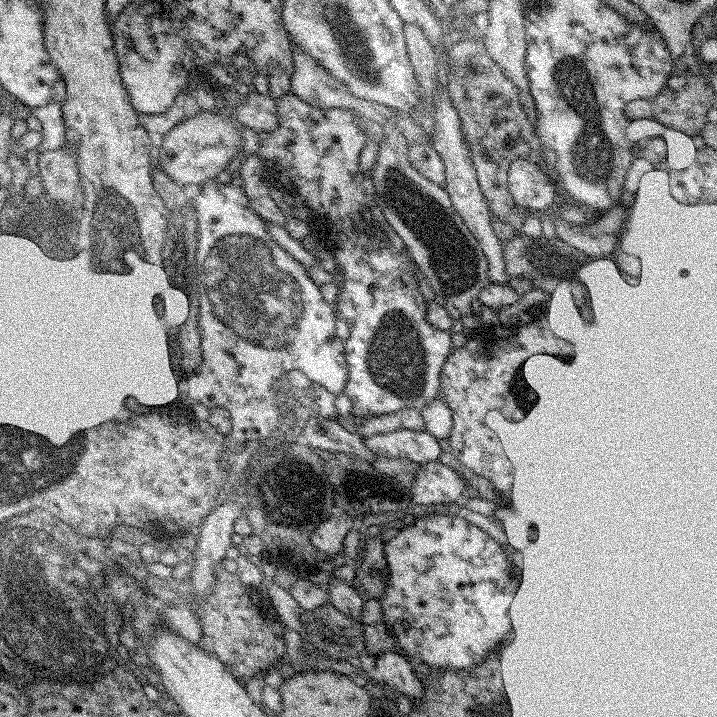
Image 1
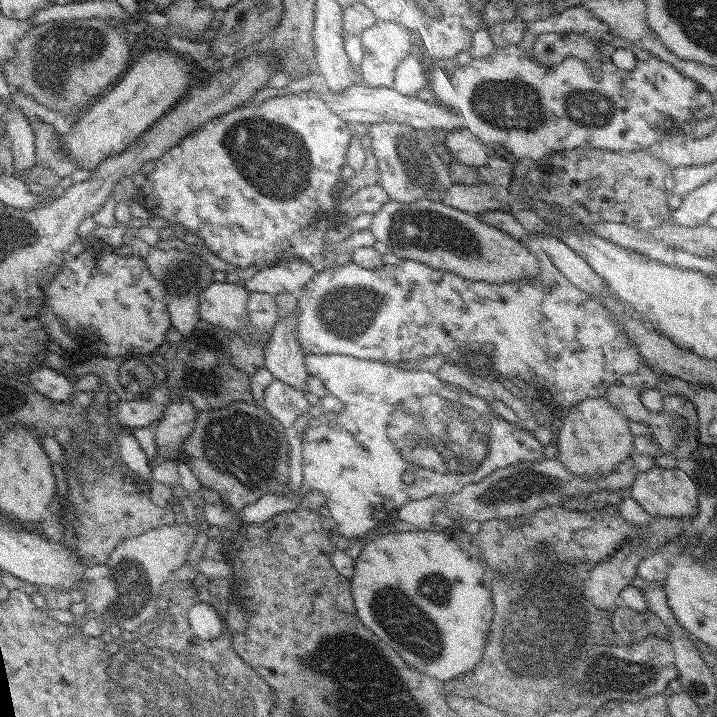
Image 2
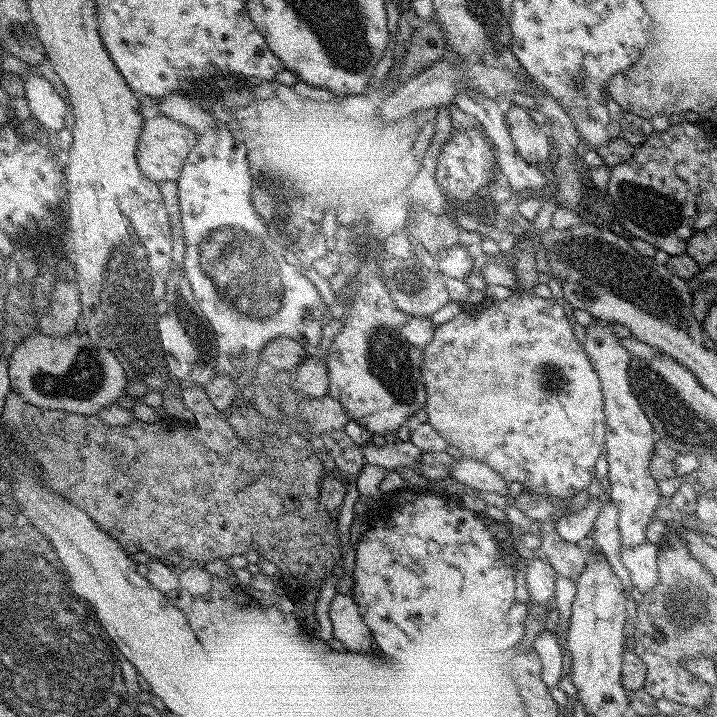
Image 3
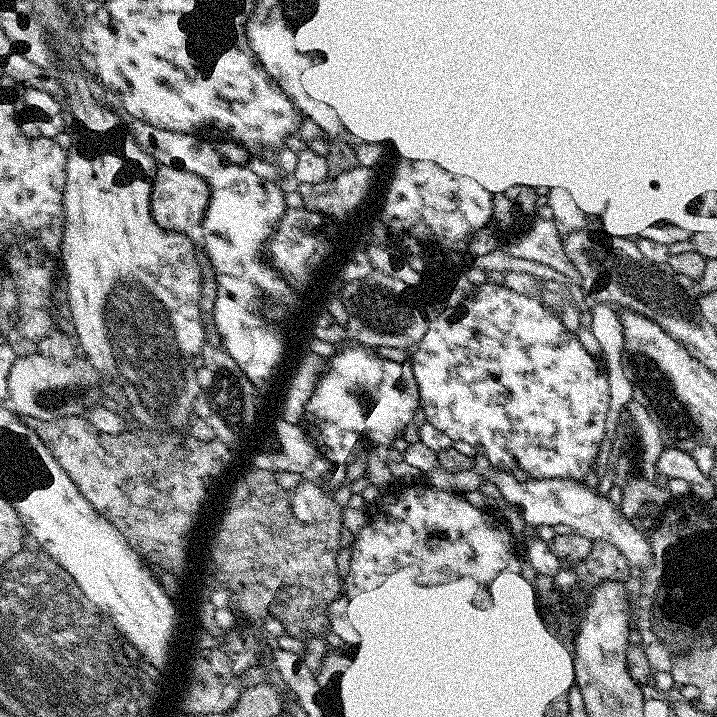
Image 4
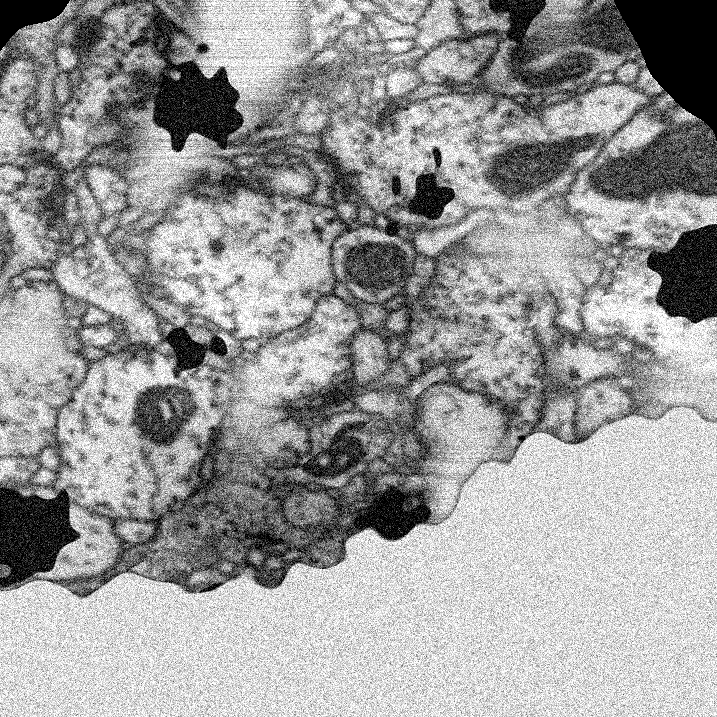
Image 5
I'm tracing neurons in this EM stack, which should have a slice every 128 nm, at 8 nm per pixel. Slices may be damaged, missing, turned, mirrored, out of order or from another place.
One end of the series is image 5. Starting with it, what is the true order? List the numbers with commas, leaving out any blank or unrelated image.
5, 4, 3, 1, 2

